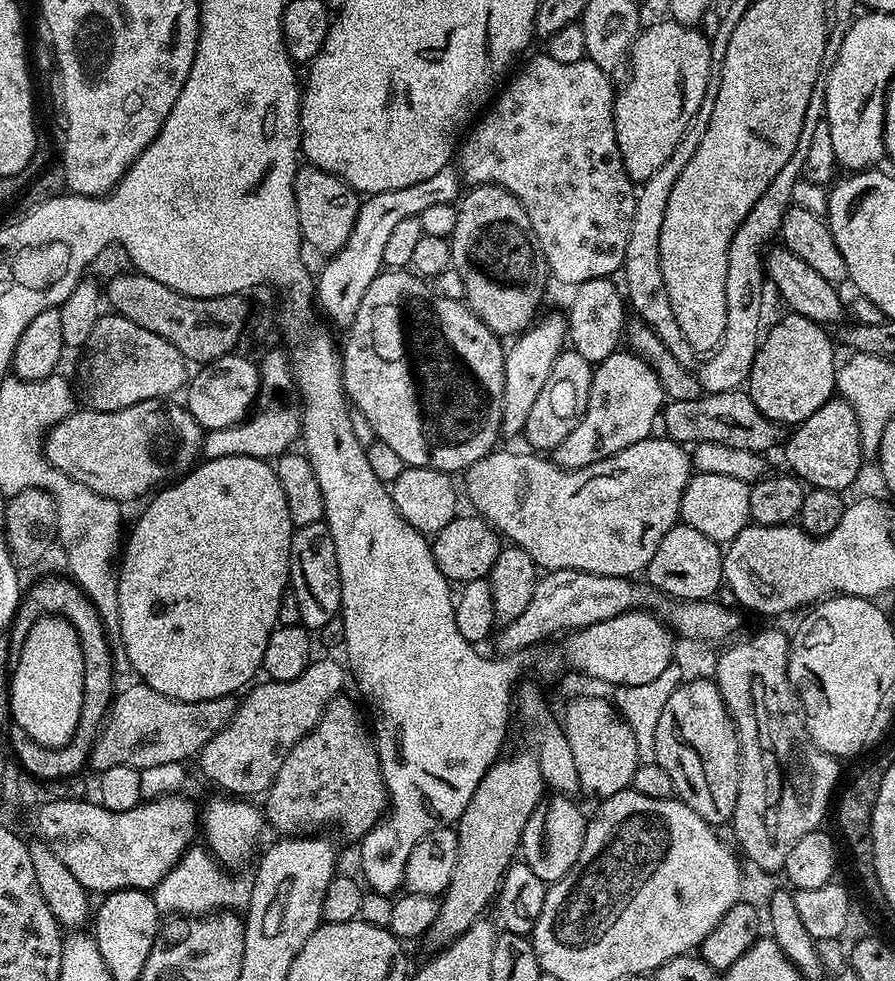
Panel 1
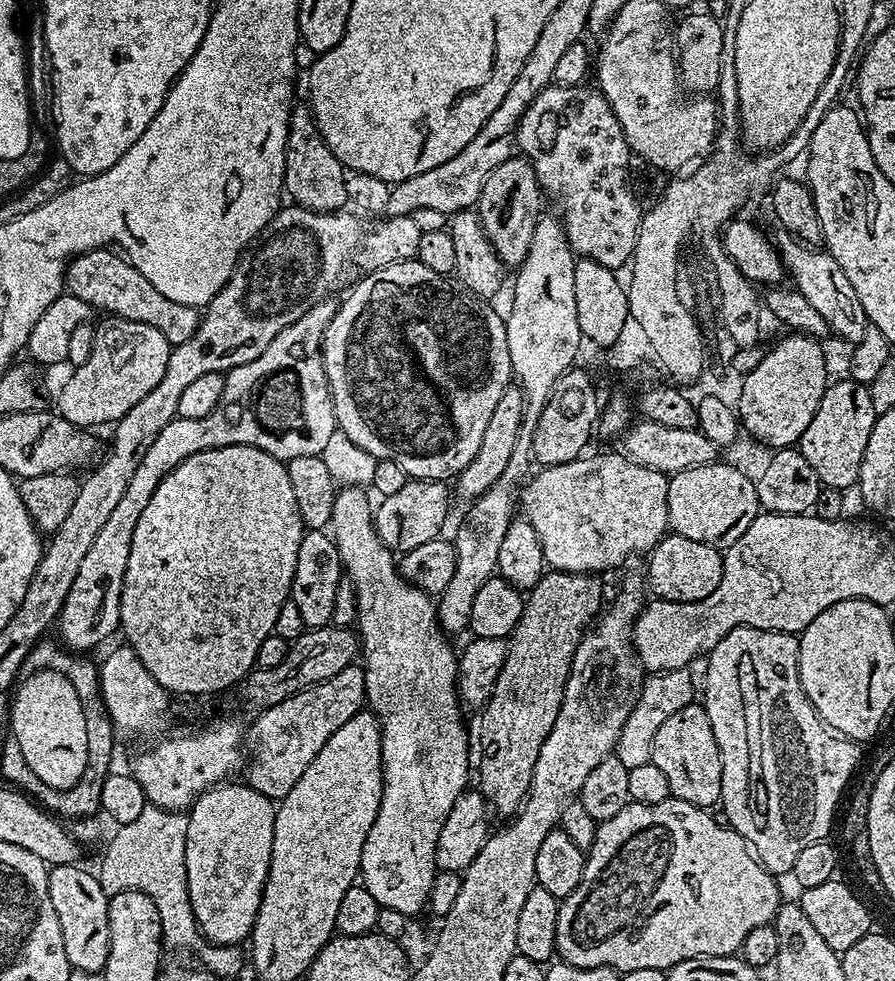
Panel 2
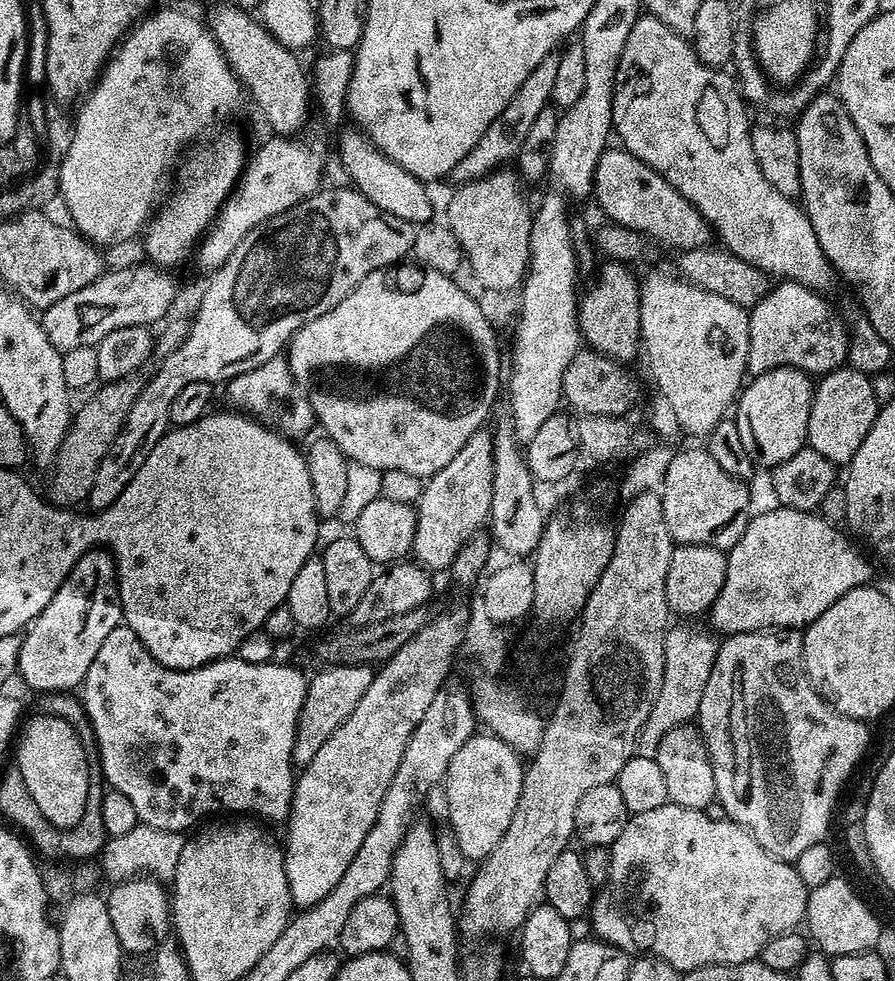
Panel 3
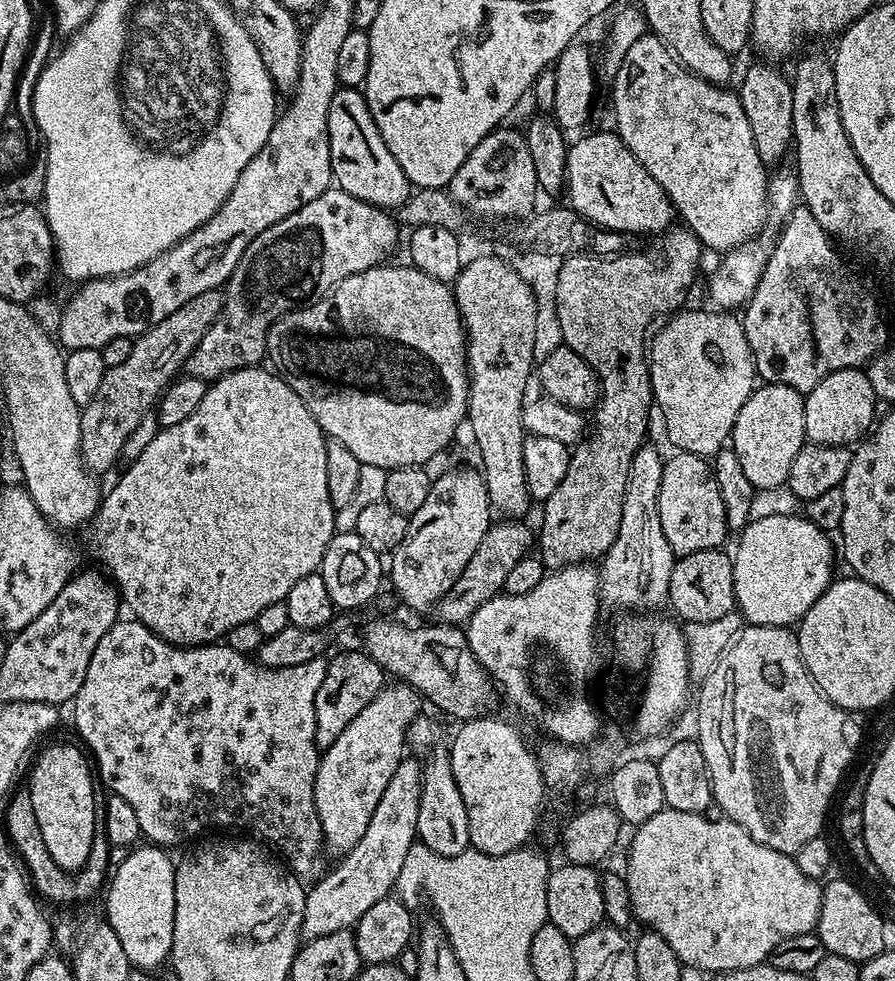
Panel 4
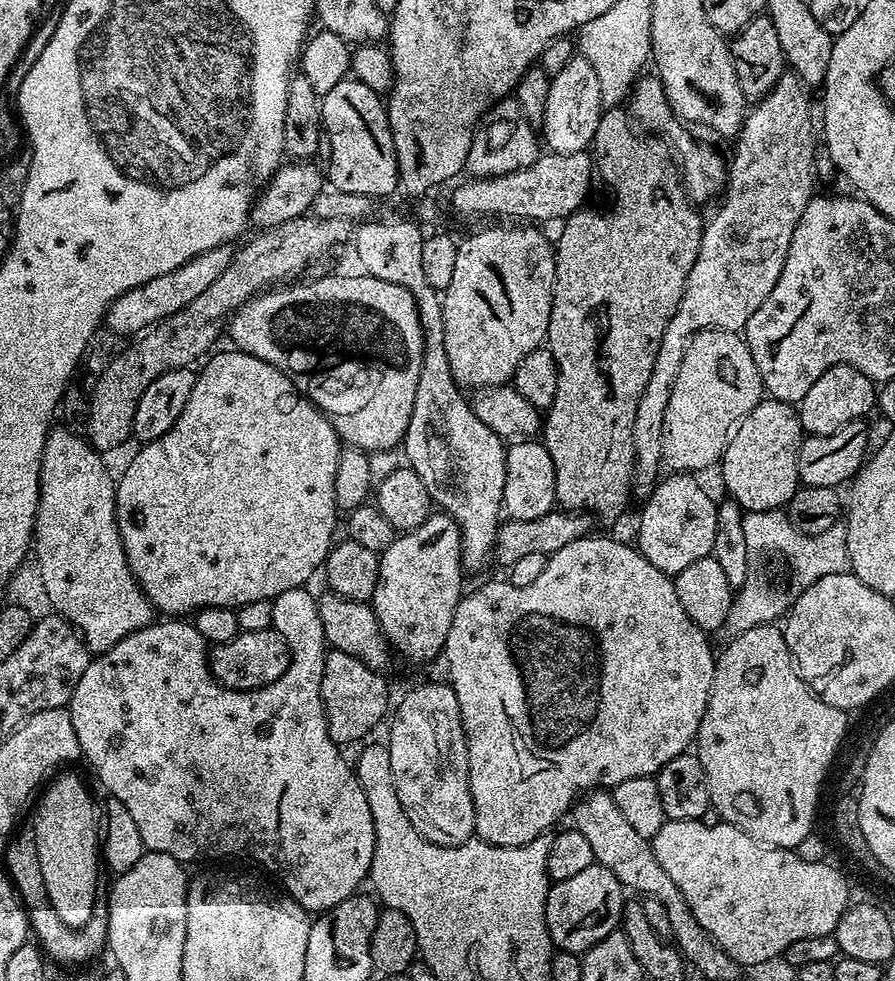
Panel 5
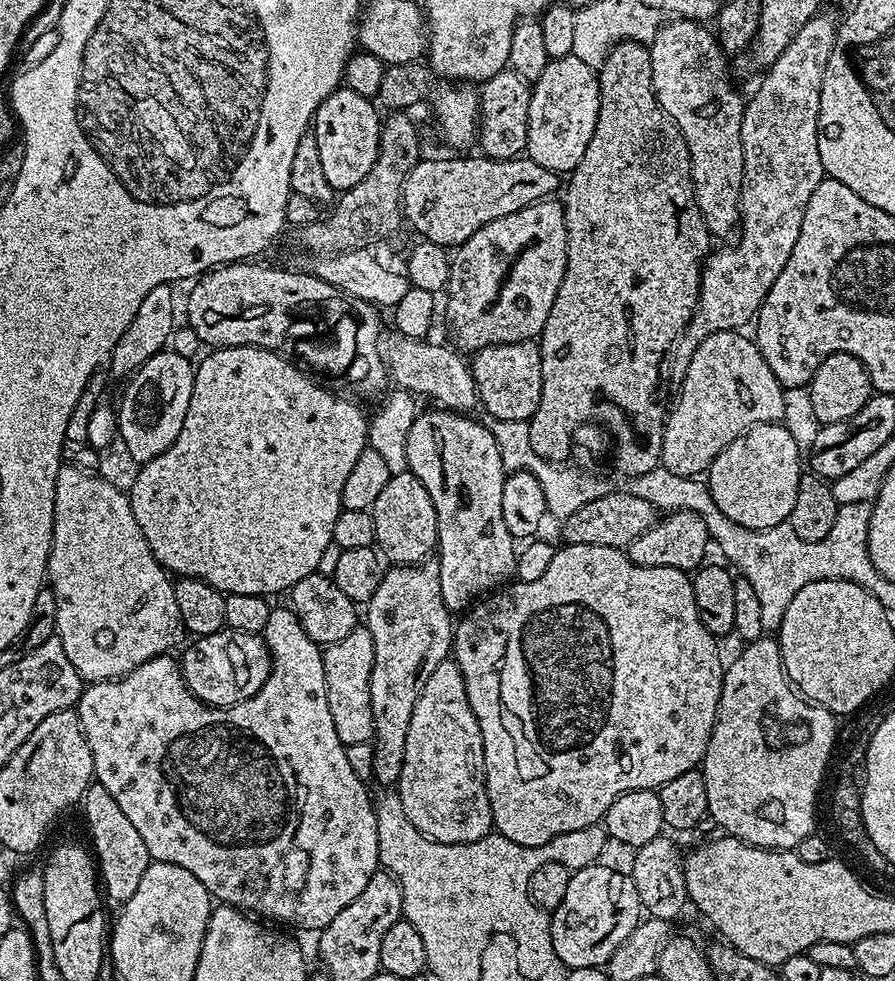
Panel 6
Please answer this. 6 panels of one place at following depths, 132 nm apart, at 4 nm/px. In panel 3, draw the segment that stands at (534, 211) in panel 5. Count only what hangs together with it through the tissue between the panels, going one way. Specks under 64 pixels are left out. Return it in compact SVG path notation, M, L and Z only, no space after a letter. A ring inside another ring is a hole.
M622 146L609 147L600 156L594 179L595 198L611 223L628 227L648 238L653 236L677 250L707 248L711 241L708 239L713 239L708 219L685 196L678 194L662 174Z

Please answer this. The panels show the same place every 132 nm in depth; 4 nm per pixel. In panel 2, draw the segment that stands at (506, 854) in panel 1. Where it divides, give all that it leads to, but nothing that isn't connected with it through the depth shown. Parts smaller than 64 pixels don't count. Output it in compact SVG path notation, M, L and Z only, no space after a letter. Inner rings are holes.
M548 570L527 593L522 618L510 637L506 662L480 716L484 753L480 756L478 788L491 811L501 812L504 818L515 816L528 797L534 762L538 762L542 742L546 742L546 734L550 734L554 718L558 718L572 659L605 603L600 580L599 575L587 572Z

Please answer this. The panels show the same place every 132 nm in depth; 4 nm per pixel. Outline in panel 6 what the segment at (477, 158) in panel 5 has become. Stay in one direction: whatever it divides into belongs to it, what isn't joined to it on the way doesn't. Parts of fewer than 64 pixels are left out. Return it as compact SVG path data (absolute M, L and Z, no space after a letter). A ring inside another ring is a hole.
M505 70L494 74L494 78L483 81L479 93L479 151L491 160L515 160L527 149L528 115L532 84L526 78Z

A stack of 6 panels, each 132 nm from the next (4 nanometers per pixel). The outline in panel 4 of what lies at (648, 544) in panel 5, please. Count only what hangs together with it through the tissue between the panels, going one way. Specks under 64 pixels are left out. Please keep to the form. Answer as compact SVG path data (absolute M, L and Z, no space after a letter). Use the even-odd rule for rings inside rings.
M676 452L665 459L662 486L658 490L658 518L662 518L662 534L666 534L666 542L670 542L677 557L723 545L724 535L730 532L726 506L722 502L722 490L718 490L715 471L705 457Z

